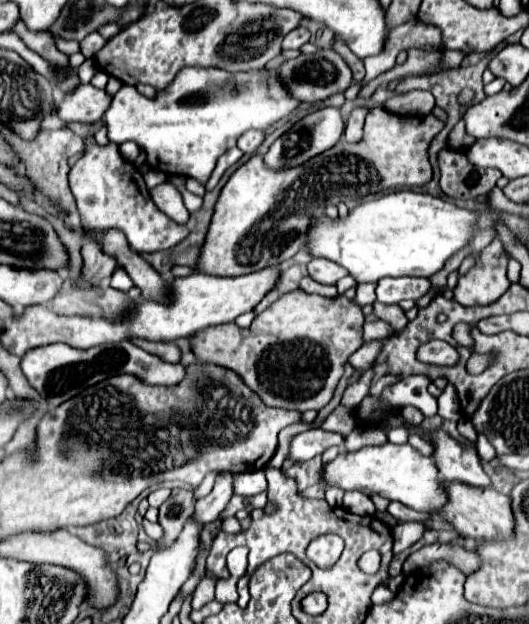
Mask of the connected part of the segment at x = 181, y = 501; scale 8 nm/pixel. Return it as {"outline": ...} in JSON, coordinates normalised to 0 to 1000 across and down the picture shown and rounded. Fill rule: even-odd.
{"outline":[[[329,782],[321,798],[310,804],[310,811],[302,814],[299,824],[299,840],[310,849],[310,859],[302,865],[302,881],[318,878],[336,856],[344,853],[348,837],[355,833],[359,824],[367,824],[367,788],[363,785],[348,785],[348,782]]]}

